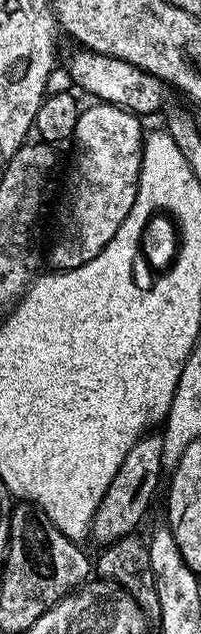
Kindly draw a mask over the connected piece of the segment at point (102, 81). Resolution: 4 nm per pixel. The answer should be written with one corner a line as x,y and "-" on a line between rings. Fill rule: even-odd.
85,48
76,50
68,62
68,69
73,85
78,90
80,88
86,94
95,94
93,97
97,101
111,102
112,105
120,106
139,116
154,114
159,109
160,112
165,107
164,100
168,88
161,78
111,55
98,54

